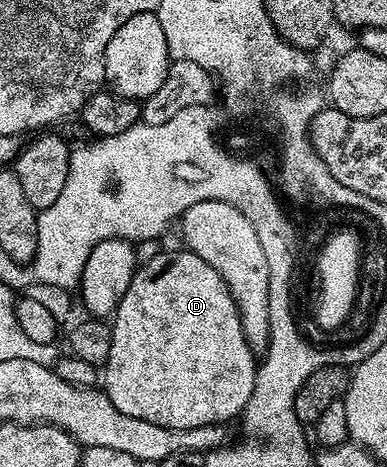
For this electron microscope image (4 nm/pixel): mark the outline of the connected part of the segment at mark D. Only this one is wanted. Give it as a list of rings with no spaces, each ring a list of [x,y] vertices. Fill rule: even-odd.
[[[179,247],[173,253],[156,253],[148,262],[141,264],[130,279],[130,287],[126,287],[126,295],[114,306],[116,318],[111,318],[112,338],[110,339],[110,355],[102,367],[102,389],[107,393],[110,403],[122,411],[122,415],[134,415],[134,419],[146,419],[146,423],[158,423],[158,427],[171,429],[189,429],[190,427],[206,427],[207,425],[224,425],[231,417],[239,418],[250,401],[250,395],[256,386],[258,357],[248,345],[243,333],[242,319],[227,283],[204,259]]]

